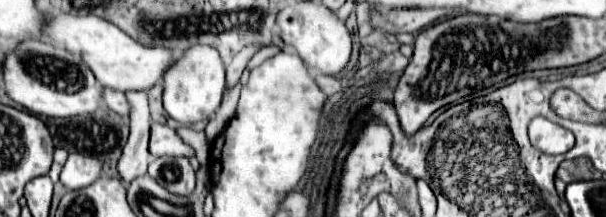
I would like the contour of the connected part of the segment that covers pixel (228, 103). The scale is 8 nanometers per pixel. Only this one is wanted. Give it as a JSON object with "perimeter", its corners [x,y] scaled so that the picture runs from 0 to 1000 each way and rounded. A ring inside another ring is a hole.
{"perimeter":[[[391,392],[391,401],[384,401],[381,419],[371,429],[361,512],[348,539],[345,576],[338,585],[338,622],[342,622],[345,650],[351,650],[355,631],[361,631],[365,604],[371,604],[371,585],[375,585],[378,558],[384,548],[388,493],[391,493],[391,456],[394,456],[394,410],[398,410],[398,392]]]}

